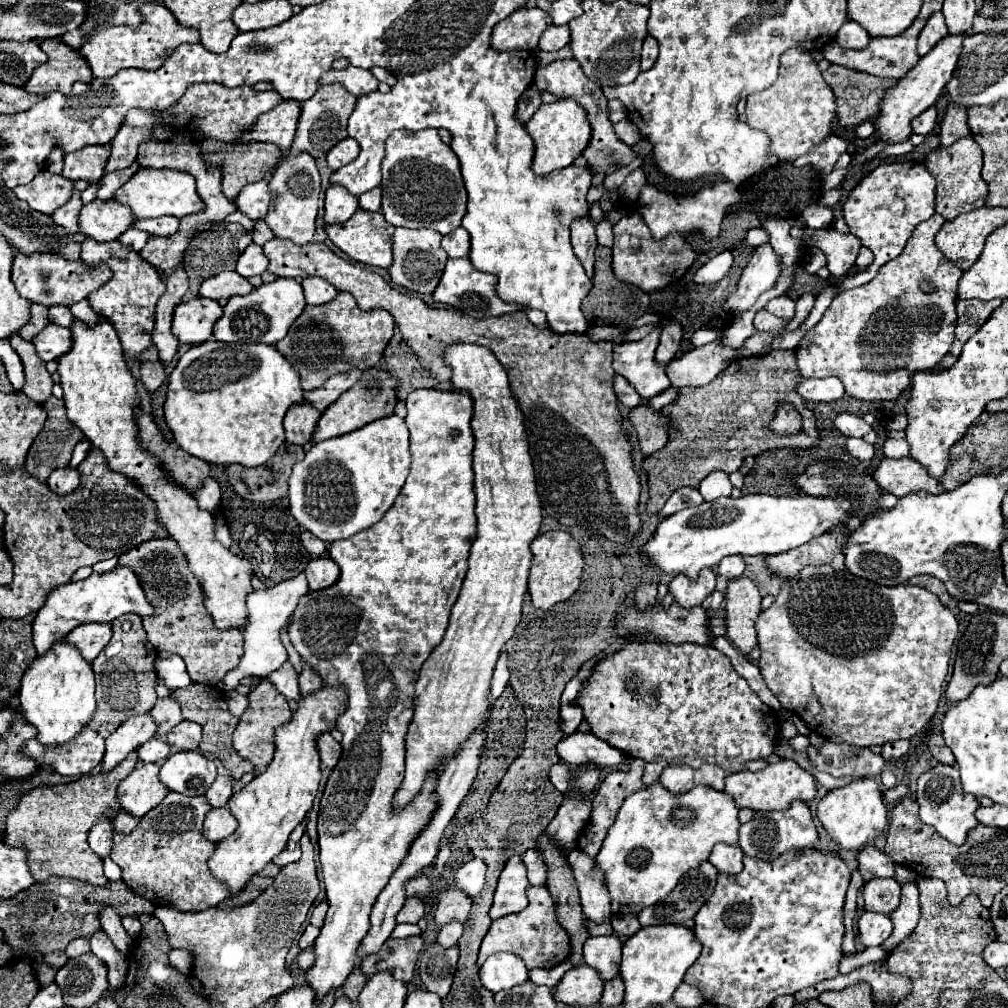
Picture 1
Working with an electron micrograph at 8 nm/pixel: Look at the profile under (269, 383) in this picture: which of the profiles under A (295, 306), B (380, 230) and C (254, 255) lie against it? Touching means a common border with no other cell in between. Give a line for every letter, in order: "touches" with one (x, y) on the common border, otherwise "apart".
A: touches (242, 342)
B: apart
C: apart

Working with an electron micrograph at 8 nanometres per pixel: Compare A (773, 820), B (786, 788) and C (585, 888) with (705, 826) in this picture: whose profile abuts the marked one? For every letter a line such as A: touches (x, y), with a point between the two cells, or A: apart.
A: touches (738, 833)
B: touches (732, 798)
C: touches (605, 883)

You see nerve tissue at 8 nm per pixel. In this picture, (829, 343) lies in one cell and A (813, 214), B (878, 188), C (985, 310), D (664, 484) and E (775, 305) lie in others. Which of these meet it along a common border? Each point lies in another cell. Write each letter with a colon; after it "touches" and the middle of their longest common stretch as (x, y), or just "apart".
A: apart
B: touches (889, 260)
C: touches (955, 326)
D: touches (796, 363)
E: apart

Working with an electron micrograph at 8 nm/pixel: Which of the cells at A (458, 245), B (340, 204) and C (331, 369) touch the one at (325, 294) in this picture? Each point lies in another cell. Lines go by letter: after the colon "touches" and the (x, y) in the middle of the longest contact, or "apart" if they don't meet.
A: apart
B: apart
C: touches (323, 304)

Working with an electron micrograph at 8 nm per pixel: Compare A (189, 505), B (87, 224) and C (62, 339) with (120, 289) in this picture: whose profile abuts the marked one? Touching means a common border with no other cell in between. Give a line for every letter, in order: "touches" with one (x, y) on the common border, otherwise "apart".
A: touches (117, 335)
B: touches (98, 241)
C: apart

